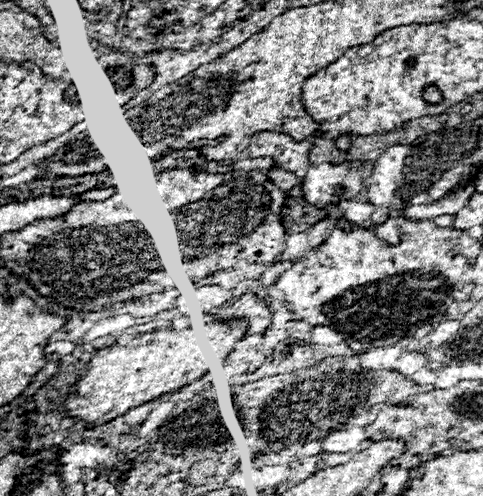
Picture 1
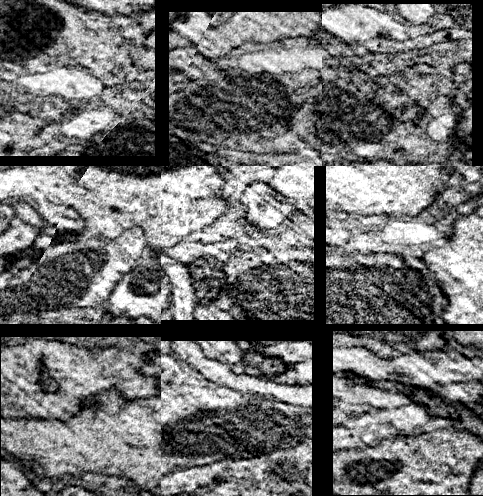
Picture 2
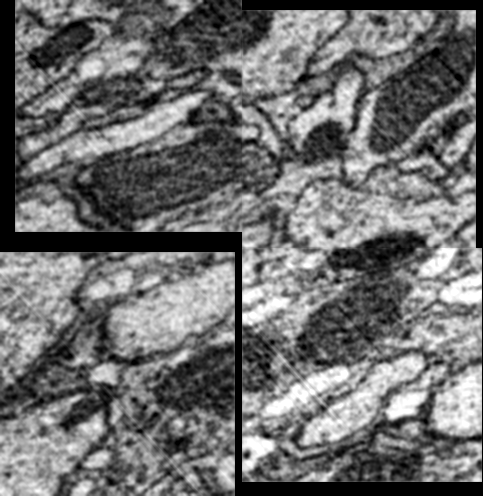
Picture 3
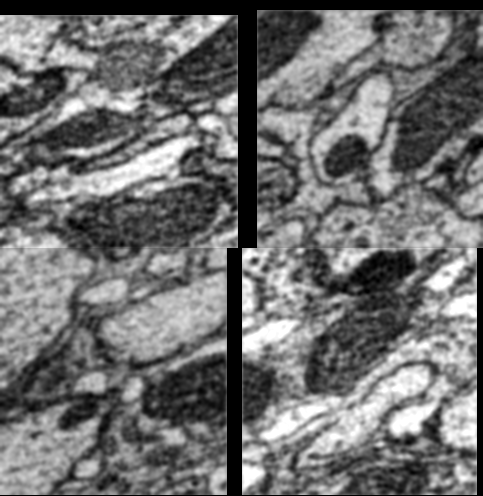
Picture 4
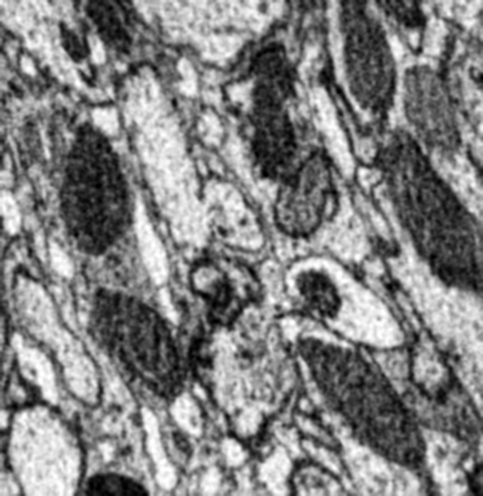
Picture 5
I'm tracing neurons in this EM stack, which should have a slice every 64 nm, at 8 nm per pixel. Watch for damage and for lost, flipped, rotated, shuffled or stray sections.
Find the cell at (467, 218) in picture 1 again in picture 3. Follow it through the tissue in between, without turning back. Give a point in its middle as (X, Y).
(455, 150)

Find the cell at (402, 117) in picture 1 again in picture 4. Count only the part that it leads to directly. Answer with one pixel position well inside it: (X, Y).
(410, 38)

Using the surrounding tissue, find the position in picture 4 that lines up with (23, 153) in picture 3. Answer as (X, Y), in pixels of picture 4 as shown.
(3, 197)

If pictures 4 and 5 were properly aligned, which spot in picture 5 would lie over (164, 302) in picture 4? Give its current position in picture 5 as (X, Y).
(170, 130)

